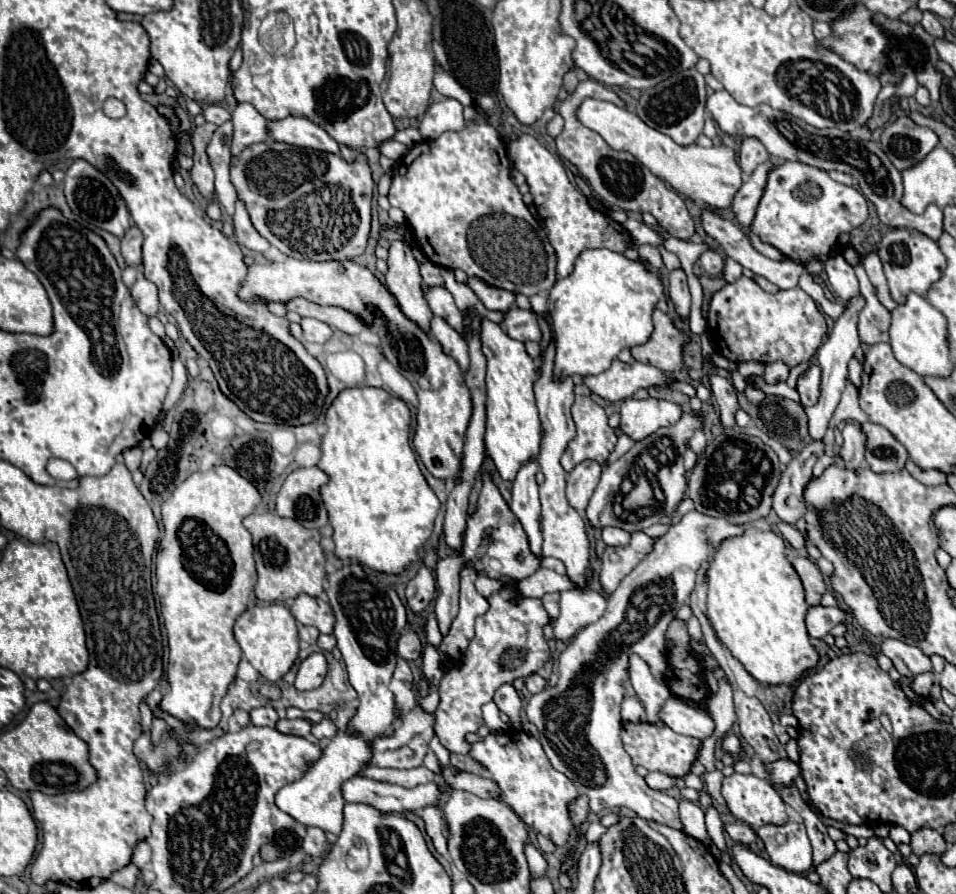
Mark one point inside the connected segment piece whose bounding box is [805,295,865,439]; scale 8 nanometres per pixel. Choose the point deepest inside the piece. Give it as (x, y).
(833, 356)

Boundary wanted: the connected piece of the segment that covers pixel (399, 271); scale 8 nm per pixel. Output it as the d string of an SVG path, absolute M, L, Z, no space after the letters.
M397 239L391 243L387 267L389 269L385 275L385 285L395 295L401 311L419 327L429 331L429 321L433 313L421 293L423 281L419 275L419 263L405 241Z

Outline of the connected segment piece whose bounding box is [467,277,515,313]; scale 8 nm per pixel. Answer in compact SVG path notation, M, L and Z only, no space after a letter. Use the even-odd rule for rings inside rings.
M469 277L467 285L475 291L475 295L481 299L481 303L489 311L501 311L503 313L515 305L515 293L503 291L499 287L491 287L489 283L483 283L483 279L479 279L479 277Z

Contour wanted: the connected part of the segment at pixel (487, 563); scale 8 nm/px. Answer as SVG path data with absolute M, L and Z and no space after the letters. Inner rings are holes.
M483 475L483 489L477 501L477 509L466 522L466 529L463 535L463 546L460 551L455 551L443 559L437 559L435 567L435 579L439 587L439 595L435 601L435 613L439 619L439 629L445 635L453 617L459 609L459 584L460 570L464 566L471 566L477 575L487 575L491 579L499 579L503 575L521 581L531 577L537 569L541 569L541 561L527 551L527 533L523 527L519 527L519 519L511 515L509 505L501 497L499 489L493 485L489 475Z

